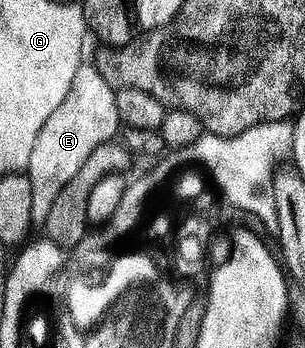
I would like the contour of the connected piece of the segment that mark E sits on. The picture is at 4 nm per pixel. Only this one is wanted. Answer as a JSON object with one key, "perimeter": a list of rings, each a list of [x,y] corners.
{"perimeter":[[[83,67],[76,75],[72,91],[64,103],[60,103],[60,107],[52,111],[48,123],[44,123],[29,160],[26,175],[34,190],[35,218],[45,221],[62,190],[80,174],[82,168],[91,164],[94,152],[101,145],[113,142],[118,137],[118,129],[118,93],[108,84],[101,68]]]}

